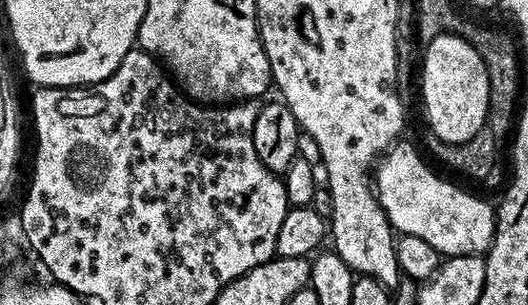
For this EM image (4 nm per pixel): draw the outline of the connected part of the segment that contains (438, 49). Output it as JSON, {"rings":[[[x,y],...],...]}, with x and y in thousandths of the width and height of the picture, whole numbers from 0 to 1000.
{"rings":[[[835,105],[803,174],[803,370],[818,420],[818,449],[845,469],[883,469],[920,416],[928,259],[913,180],[873,121]]]}

